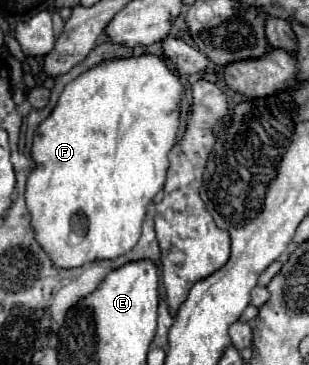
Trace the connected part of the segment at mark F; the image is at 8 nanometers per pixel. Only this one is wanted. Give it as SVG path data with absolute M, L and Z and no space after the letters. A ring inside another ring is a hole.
M157 55L105 61L65 85L53 113L35 131L31 157L37 167L29 173L25 189L31 227L53 267L73 269L101 259L117 259L135 247L147 207L163 189L167 155L177 143L181 93L179 75Z

